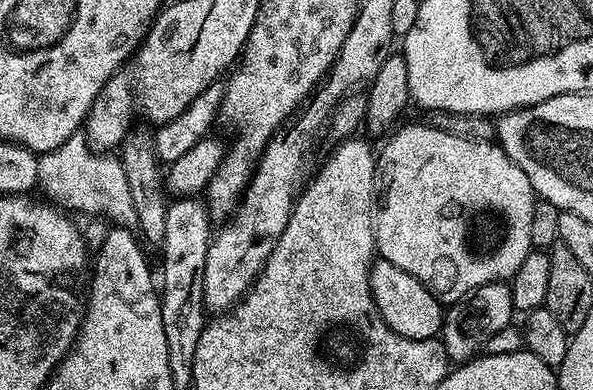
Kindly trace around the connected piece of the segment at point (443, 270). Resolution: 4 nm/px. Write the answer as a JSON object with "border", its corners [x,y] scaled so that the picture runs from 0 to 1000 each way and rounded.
{"border":[[[728,318],[675,323],[648,356],[649,377],[639,385],[634,649],[659,667],[666,687],[700,708],[745,779],[772,774],[788,749],[823,723],[865,713],[875,697],[875,677],[901,638],[895,554],[902,500],[882,431],[831,364],[774,359],[774,349],[761,349]]]}

